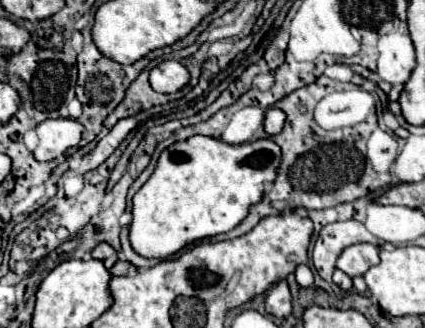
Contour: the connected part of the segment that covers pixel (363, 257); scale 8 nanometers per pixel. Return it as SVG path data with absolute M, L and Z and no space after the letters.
M353 244L343 250L337 260L337 268L351 278L365 274L375 264L379 264L379 248L371 244Z

